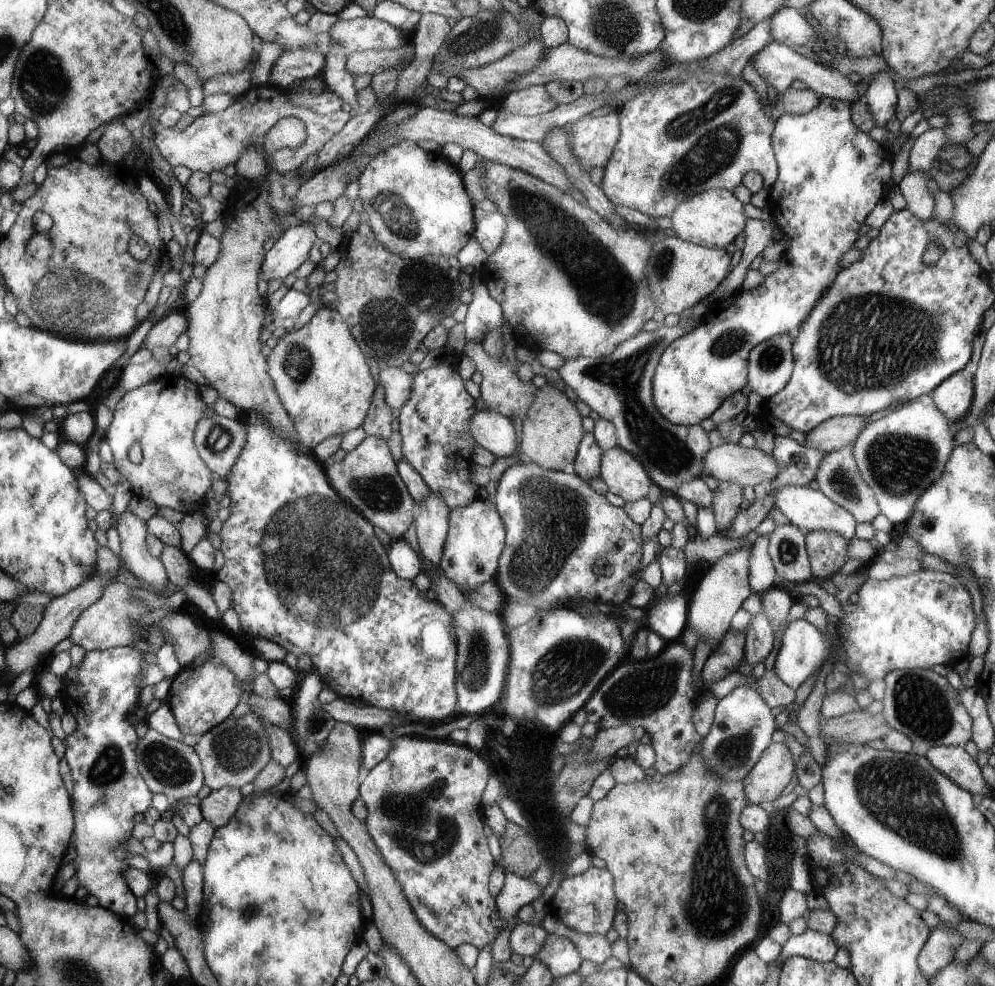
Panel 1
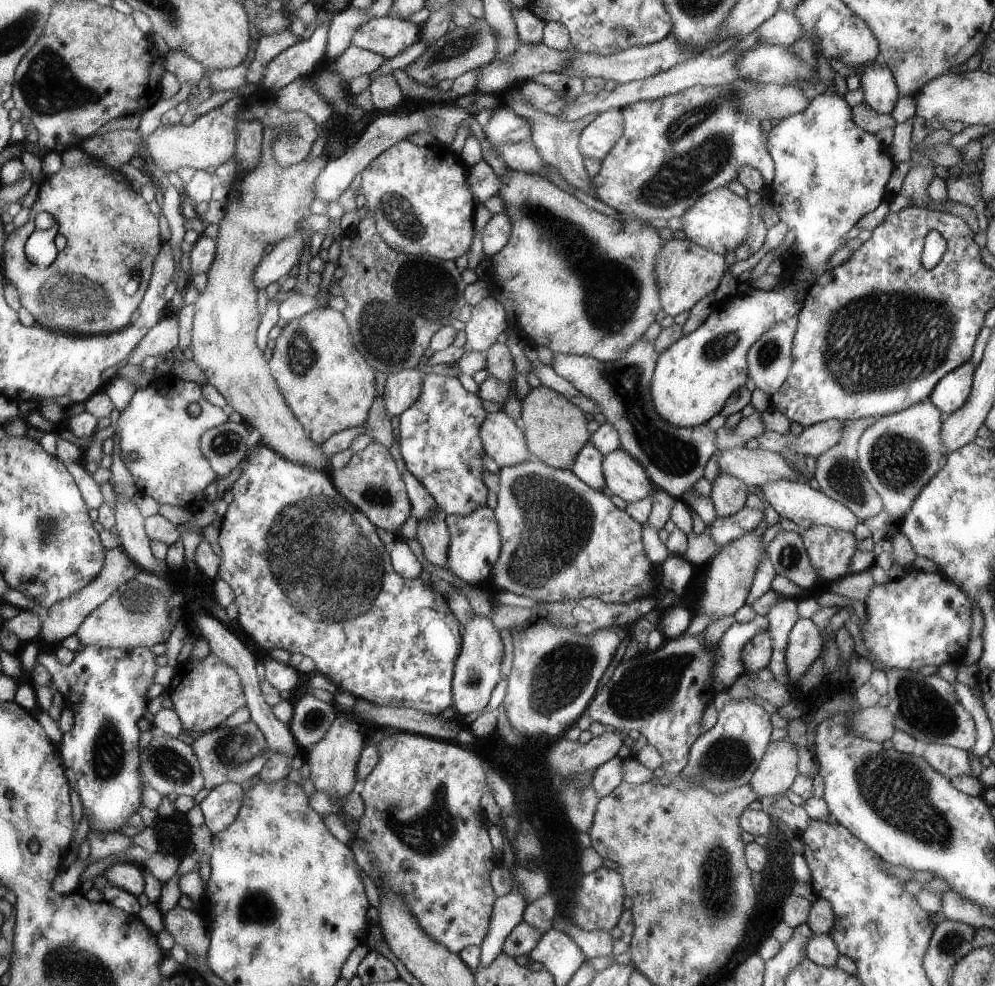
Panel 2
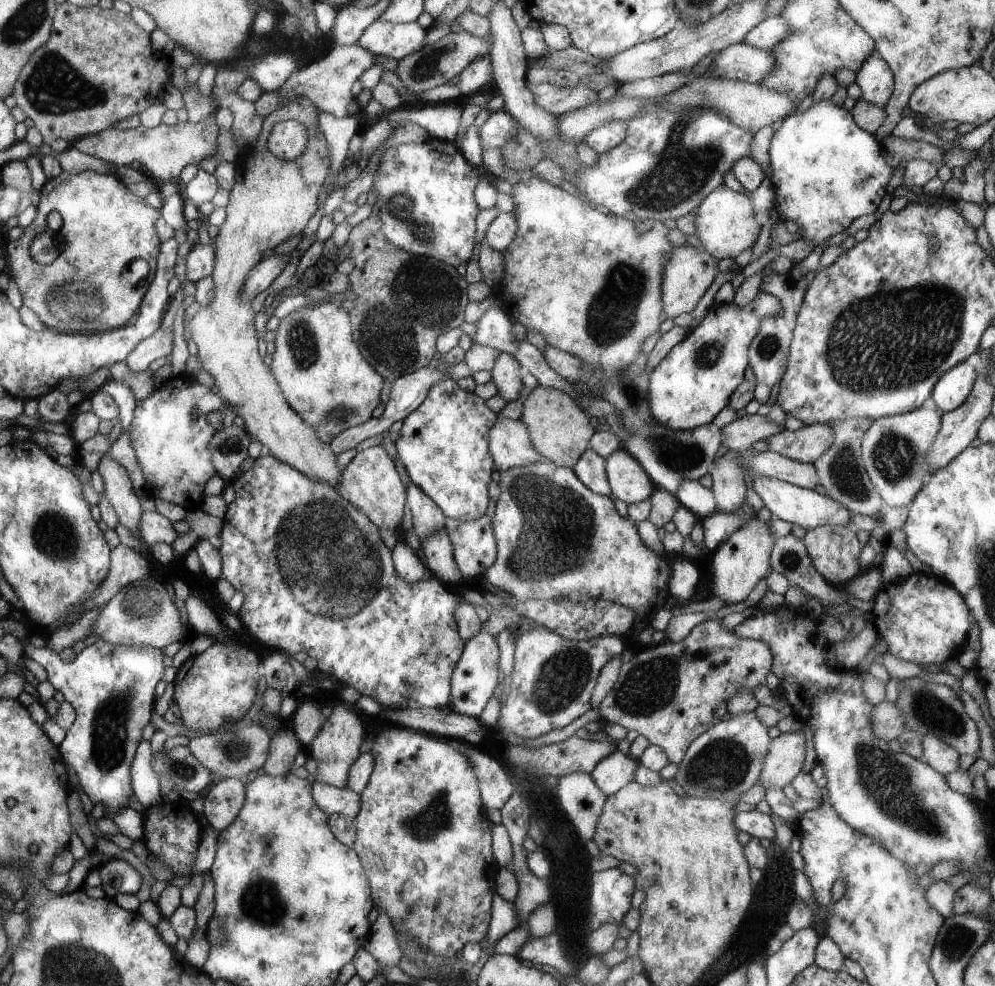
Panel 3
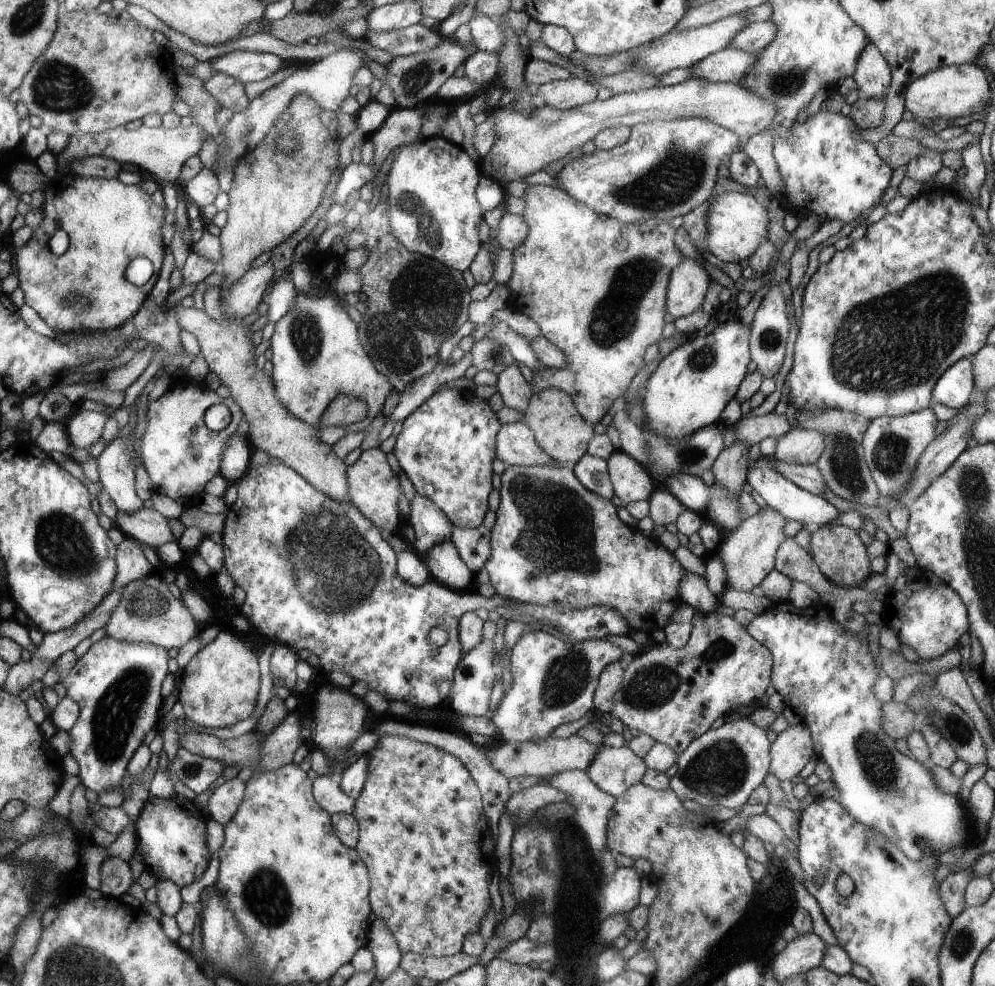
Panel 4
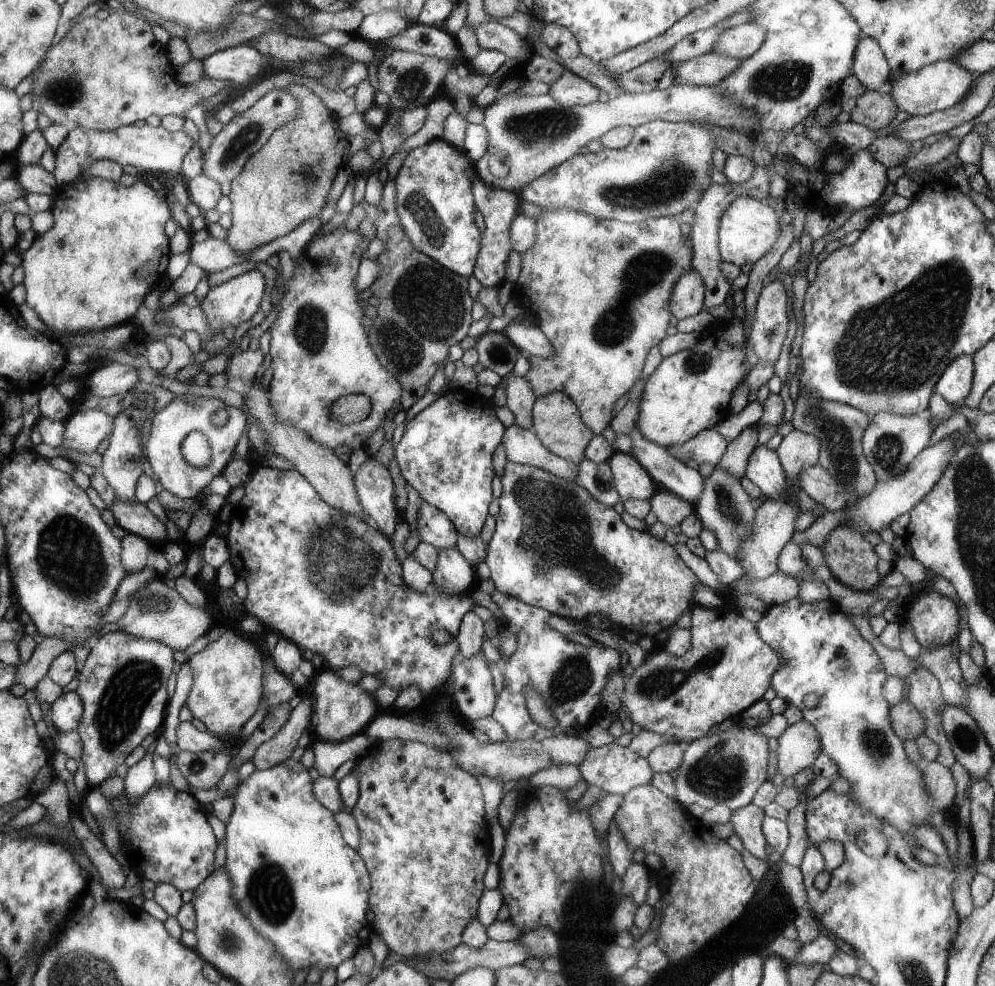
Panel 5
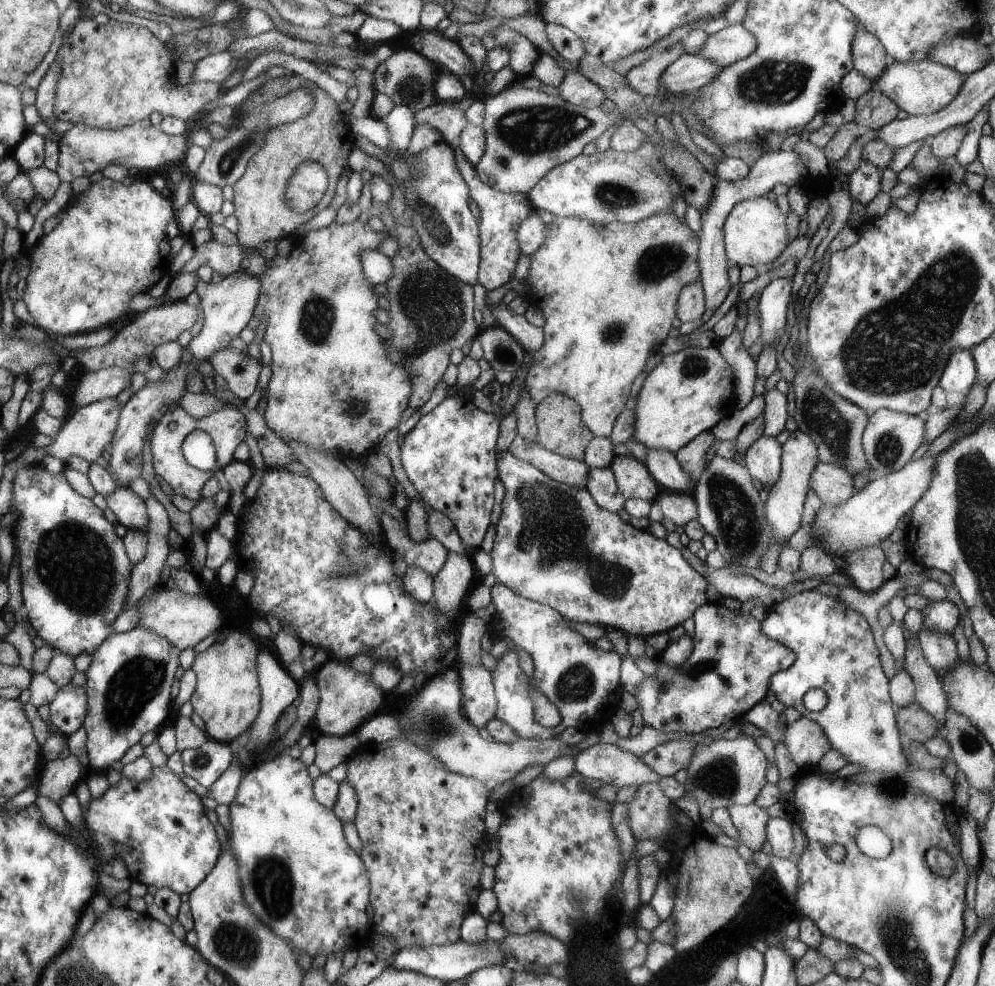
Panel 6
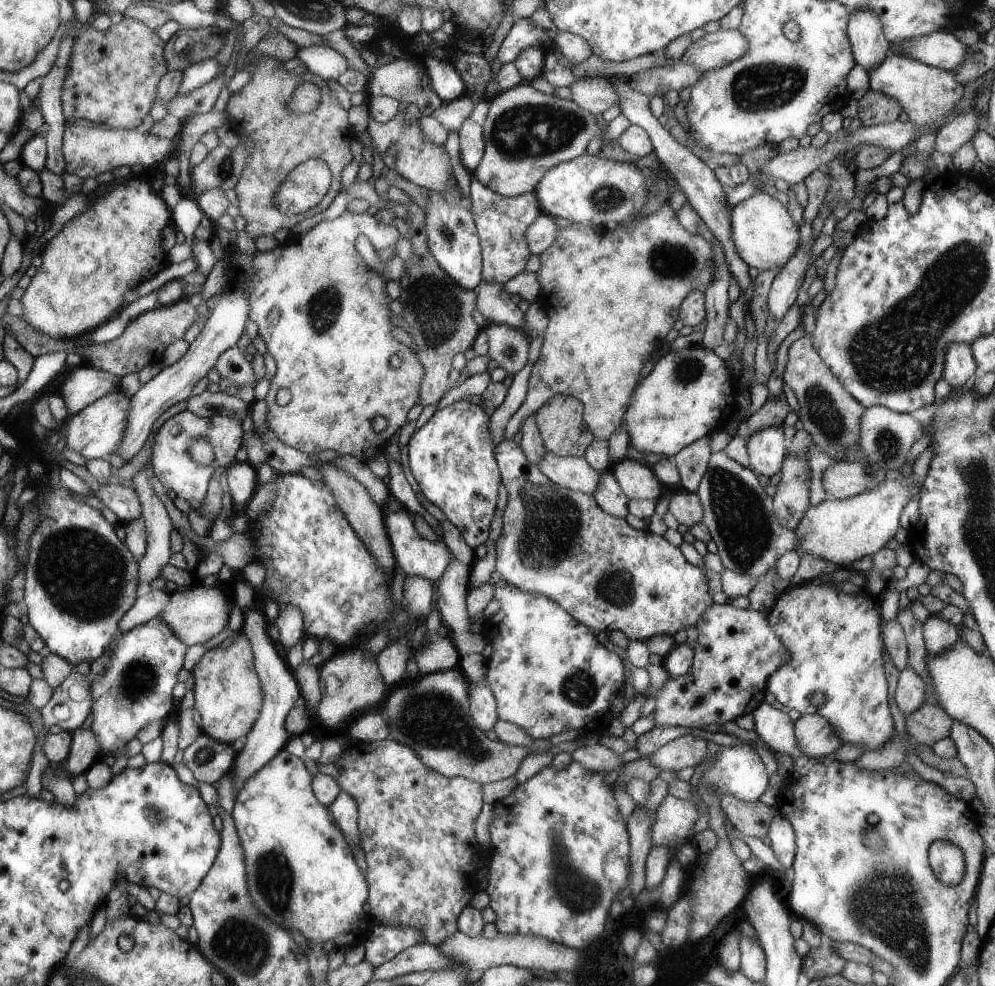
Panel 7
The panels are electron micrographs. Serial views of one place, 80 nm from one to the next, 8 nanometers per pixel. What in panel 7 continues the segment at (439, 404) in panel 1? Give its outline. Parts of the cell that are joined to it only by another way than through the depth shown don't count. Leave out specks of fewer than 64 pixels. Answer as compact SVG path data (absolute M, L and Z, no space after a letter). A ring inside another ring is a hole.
M470 398L455 401L435 412L430 420L411 436L408 445L408 466L426 500L446 514L464 537L476 549L488 540L490 522L500 488L500 471L494 460L494 441L489 431L489 418L480 405L470 404Z

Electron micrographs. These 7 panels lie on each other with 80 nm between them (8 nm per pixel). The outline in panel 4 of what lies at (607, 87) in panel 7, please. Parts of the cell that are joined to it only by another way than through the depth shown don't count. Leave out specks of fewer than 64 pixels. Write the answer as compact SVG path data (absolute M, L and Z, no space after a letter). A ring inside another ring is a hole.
M568 77L540 85L536 99L557 109L571 109L595 101L598 89L586 78Z

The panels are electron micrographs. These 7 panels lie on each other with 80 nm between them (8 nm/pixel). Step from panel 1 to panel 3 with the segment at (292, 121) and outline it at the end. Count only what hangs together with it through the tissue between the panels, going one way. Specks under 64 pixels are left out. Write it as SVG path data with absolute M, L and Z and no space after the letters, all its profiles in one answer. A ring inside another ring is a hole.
M308 98L292 99L287 105L278 107L270 116L263 120L260 134L253 145L240 149L235 162L235 184L229 191L229 203L226 212L227 217L221 224L218 234L213 242L215 247L215 267L211 274L215 284L215 296L211 302L203 306L185 324L185 328L192 334L191 339L198 346L198 356L202 368L212 374L215 385L218 386L219 395L226 399L244 419L245 431L264 446L264 453L288 463L288 466L299 470L304 476L328 483L339 490L341 485L341 472L338 466L337 455L328 443L325 443L317 434L317 430L309 425L295 409L287 402L278 380L272 374L271 368L264 364L264 354L259 348L259 340L256 338L254 327L254 314L251 301L246 301L241 294L243 284L250 276L250 272L261 261L262 254L268 248L274 249L280 243L291 236L302 232L310 218L316 214L318 208L318 195L327 180L331 169L331 160L323 132L318 124L319 110ZM292 119L307 127L307 149L296 160L285 161L274 156L267 147L267 140L276 123Z

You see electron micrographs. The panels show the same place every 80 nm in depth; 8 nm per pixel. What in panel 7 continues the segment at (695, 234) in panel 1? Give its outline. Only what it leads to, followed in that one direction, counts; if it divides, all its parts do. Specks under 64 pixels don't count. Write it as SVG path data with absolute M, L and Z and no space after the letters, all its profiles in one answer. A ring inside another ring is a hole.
M758 191L739 202L733 208L731 217L732 238L739 257L749 267L757 268L760 273L782 268L800 246L799 228L788 207L764 191Z

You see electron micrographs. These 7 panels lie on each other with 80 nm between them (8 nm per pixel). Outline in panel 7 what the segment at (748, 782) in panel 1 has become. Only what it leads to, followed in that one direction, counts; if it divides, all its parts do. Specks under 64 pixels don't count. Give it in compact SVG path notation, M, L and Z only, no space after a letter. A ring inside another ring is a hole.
M820 713L802 715L793 723L800 750L810 758L835 753L843 745L834 727Z

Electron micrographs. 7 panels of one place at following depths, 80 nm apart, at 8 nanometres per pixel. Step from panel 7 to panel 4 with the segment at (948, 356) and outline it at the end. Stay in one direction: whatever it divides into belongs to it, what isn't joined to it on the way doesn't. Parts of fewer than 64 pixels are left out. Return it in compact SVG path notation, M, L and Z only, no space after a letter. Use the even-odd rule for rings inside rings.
M964 357L946 369L933 386L932 403L945 404L950 408L963 408L973 393L973 364Z

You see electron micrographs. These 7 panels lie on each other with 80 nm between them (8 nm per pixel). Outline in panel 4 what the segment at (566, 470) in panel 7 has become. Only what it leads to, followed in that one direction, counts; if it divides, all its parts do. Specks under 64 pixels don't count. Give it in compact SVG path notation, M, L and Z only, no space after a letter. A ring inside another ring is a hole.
M522 421L504 424L499 430L499 437L496 437L496 454L499 454L500 460L507 465L558 465L539 445L534 431Z

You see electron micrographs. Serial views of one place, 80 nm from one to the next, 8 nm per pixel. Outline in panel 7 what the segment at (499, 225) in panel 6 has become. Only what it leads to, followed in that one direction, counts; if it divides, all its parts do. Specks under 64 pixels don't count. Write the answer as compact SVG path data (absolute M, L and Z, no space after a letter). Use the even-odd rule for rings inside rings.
M472 175L470 185L470 202L472 214L475 214L476 226L479 227L480 242L482 243L483 280L504 284L518 273L526 271L526 262L532 254L527 240L527 231L539 216L542 206L535 192L521 194L515 197L492 192Z

